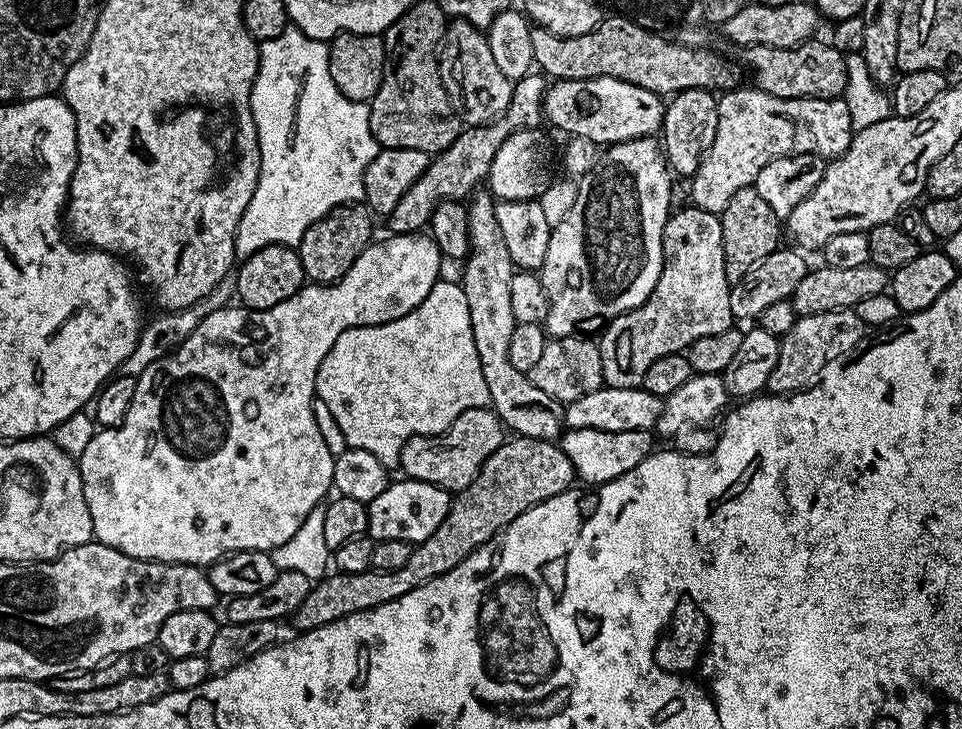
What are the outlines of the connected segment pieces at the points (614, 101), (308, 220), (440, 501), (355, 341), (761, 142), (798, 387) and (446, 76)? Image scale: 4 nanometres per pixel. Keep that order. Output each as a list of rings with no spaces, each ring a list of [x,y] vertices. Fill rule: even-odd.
[[[618,78],[557,80],[547,85],[543,115],[569,137],[581,136],[597,146],[621,144],[643,136],[655,137],[664,126],[666,104],[655,92]]]
[[[289,26],[284,29],[278,38],[270,38],[260,44],[260,65],[258,74],[252,79],[252,93],[250,94],[250,110],[252,111],[252,124],[256,128],[256,141],[260,151],[260,173],[258,182],[254,186],[254,194],[250,198],[250,206],[242,214],[242,218],[236,227],[236,255],[243,258],[262,250],[271,244],[286,244],[289,246],[299,245],[302,234],[314,226],[330,210],[334,210],[343,204],[359,204],[364,200],[363,192],[363,172],[368,164],[377,154],[378,145],[374,134],[370,130],[369,105],[363,100],[351,100],[334,86],[334,78],[330,78],[330,62],[328,61],[328,44],[323,40],[315,40],[306,34],[302,34],[300,29]]]
[[[407,478],[393,479],[378,498],[374,498],[368,506],[368,530],[367,535],[373,541],[377,540],[401,540],[410,545],[418,545],[438,526],[442,526],[442,518],[452,505],[453,493],[447,492],[445,488],[434,486],[430,482],[421,480],[409,480]]]
[[[447,278],[436,281],[430,294],[426,294],[423,302],[417,306],[410,314],[406,314],[397,320],[391,320],[385,324],[375,324],[374,326],[362,326],[361,328],[351,328],[346,330],[330,346],[326,358],[318,366],[316,375],[316,399],[326,402],[327,408],[334,413],[334,419],[342,429],[342,434],[346,438],[348,447],[366,450],[376,453],[378,462],[389,470],[395,469],[400,463],[402,446],[412,436],[438,436],[448,431],[448,427],[455,422],[466,410],[471,408],[486,408],[490,405],[490,390],[486,390],[486,378],[482,378],[482,362],[478,362],[478,346],[474,346],[474,330],[470,326],[470,306],[466,306],[466,294],[463,283]]]
[[[741,86],[732,89],[731,92],[723,93],[717,99],[716,105],[718,106],[718,134],[714,134],[714,142],[710,150],[702,158],[698,170],[690,178],[691,203],[707,212],[717,214],[724,212],[730,198],[734,198],[738,190],[753,187],[758,178],[758,170],[762,170],[762,166],[766,166],[774,158],[798,154],[835,158],[847,150],[854,135],[849,107],[843,98],[787,100],[761,92],[755,86]]]
[[[847,308],[797,318],[787,334],[780,337],[778,362],[768,379],[767,391],[772,394],[804,391],[823,373],[830,361],[845,356],[865,336],[865,324],[860,321],[856,311]]]
[[[449,19],[438,53],[440,77],[448,100],[465,125],[487,124],[499,118],[510,106],[513,81],[498,70],[487,35],[468,20]]]

